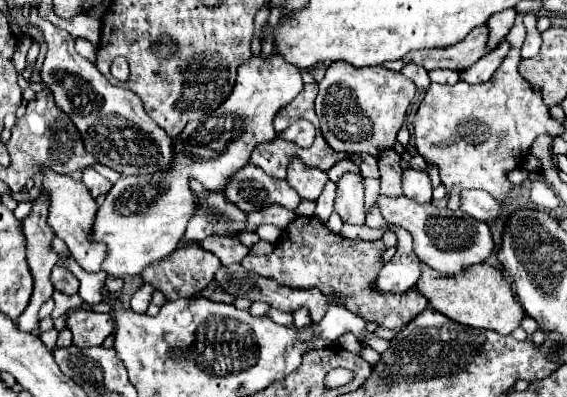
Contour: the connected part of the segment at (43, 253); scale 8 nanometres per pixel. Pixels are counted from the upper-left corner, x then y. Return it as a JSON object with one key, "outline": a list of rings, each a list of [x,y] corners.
{"outline":[[[38,197],[38,199],[34,199],[34,209],[32,209],[32,213],[24,219],[24,233],[26,233],[26,241],[28,241],[28,265],[30,265],[30,273],[32,273],[32,277],[34,277],[34,293],[32,293],[32,297],[30,297],[30,305],[26,307],[26,313],[22,313],[22,317],[18,317],[18,321],[16,321],[16,325],[18,325],[18,329],[22,329],[22,331],[34,331],[36,327],[38,327],[38,309],[42,307],[42,303],[46,303],[50,297],[52,297],[52,293],[54,293],[54,287],[52,287],[52,283],[50,283],[50,271],[52,271],[52,267],[58,263],[58,255],[56,255],[56,251],[52,249],[52,237],[54,237],[54,233],[52,233],[52,229],[48,227],[48,223],[46,223],[46,209],[48,209],[48,205],[46,205],[46,199],[44,197]]]}

